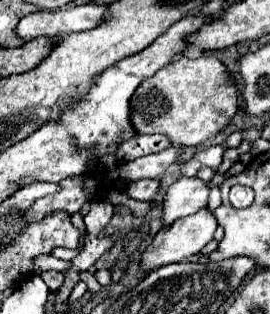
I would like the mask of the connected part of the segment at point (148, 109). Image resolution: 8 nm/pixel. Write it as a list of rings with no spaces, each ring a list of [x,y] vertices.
[[[182,56],[180,60],[158,70],[152,78],[144,80],[130,98],[130,120],[136,134],[138,136],[164,134],[174,146],[198,146],[204,140],[216,136],[220,130],[224,130],[230,124],[236,110],[238,110],[238,88],[230,80],[226,66],[214,56],[200,56],[194,60]]]

